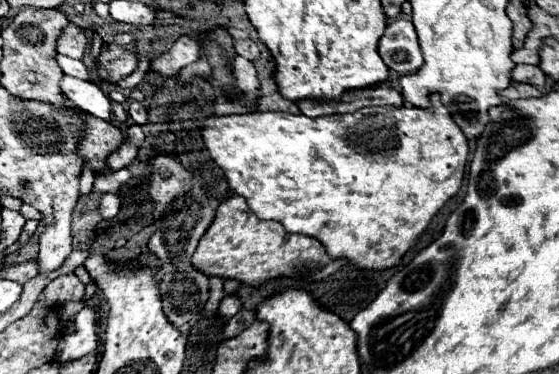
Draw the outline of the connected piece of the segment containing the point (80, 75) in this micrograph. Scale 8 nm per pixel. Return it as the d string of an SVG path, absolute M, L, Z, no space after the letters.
M59 55L59 65L61 65L61 69L63 69L65 75L77 77L77 79L91 79L91 71L83 65L83 61Z

